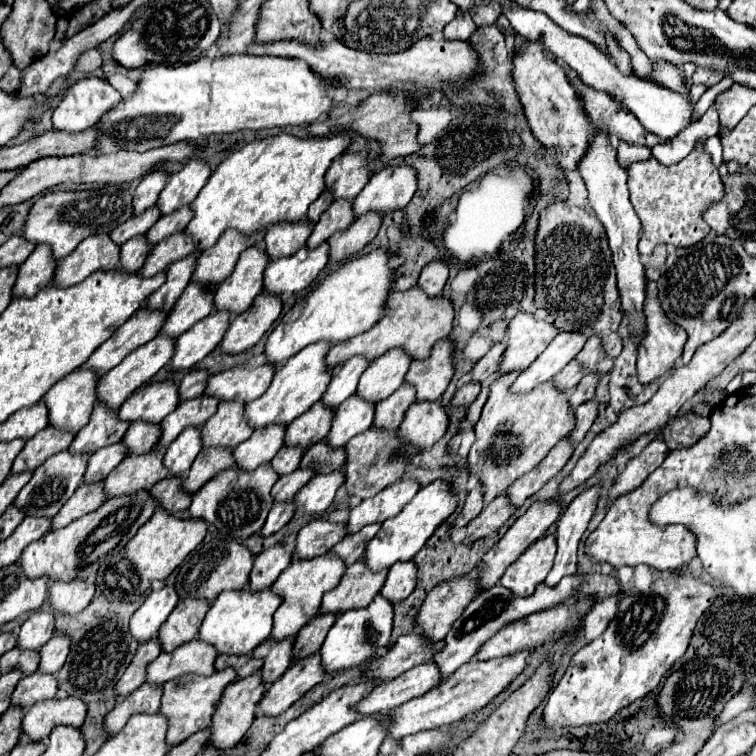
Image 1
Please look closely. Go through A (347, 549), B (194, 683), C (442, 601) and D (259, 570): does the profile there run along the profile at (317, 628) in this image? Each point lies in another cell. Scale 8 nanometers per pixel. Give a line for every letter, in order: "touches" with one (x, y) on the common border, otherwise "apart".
A: apart
B: apart
C: apart
D: apart

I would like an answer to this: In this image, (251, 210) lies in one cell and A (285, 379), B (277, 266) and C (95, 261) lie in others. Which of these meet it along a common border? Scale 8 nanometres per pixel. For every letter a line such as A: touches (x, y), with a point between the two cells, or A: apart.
A: apart
B: apart
C: apart

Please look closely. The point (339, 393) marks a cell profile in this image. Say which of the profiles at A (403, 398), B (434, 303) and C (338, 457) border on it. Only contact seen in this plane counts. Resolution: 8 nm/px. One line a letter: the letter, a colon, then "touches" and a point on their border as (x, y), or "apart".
A: apart
B: touches (352, 357)
C: apart

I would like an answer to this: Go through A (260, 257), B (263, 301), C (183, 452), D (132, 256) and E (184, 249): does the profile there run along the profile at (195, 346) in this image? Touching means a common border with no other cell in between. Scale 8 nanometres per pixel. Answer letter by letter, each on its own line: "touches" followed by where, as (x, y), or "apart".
A: touches (224, 310)
B: touches (226, 331)
C: apart
D: apart
E: apart

